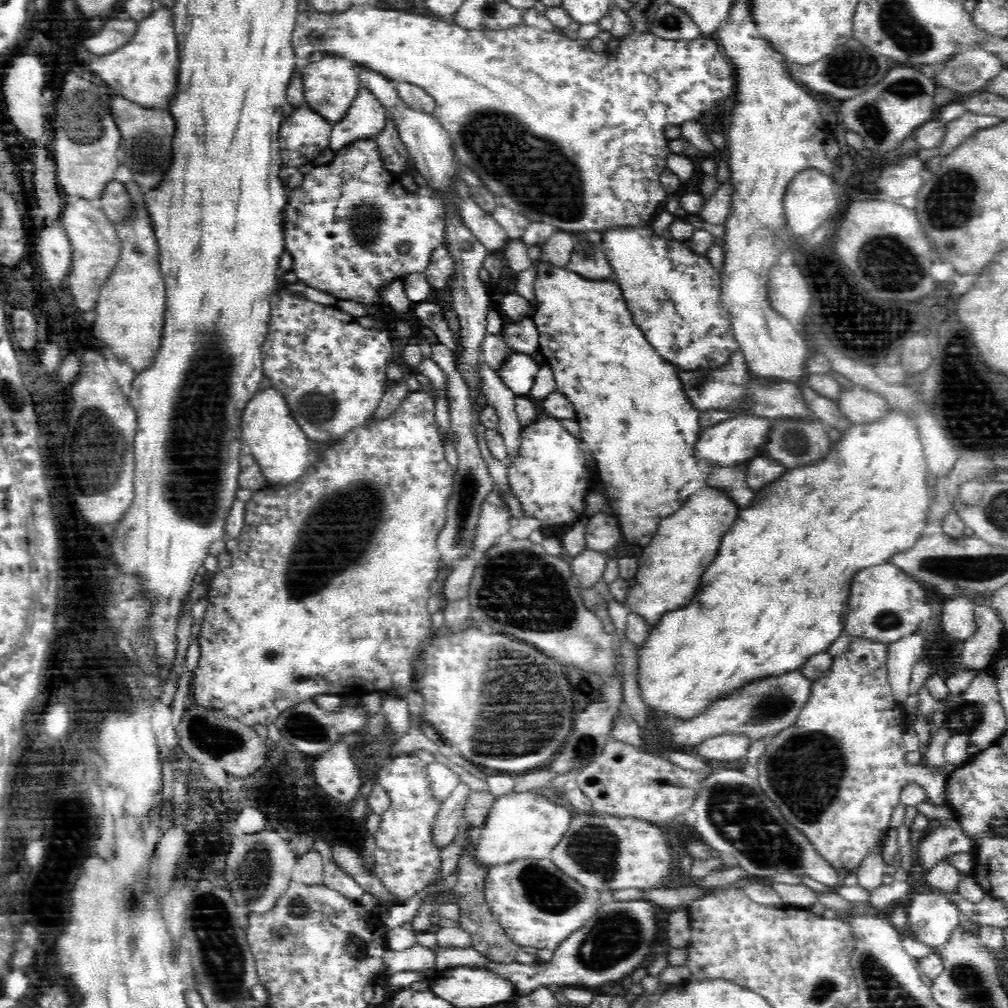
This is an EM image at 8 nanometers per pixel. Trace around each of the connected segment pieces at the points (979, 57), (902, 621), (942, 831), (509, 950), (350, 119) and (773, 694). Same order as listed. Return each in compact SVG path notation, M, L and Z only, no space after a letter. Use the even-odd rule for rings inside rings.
M985 50L964 51L955 54L937 69L933 79L936 85L951 88L955 93L963 89L979 89L1003 68L1003 61Z
M887 563L862 568L849 584L848 616L844 633L887 647L891 642L918 630L922 616L920 610L926 604L928 596L920 582L906 575L900 568Z
M948 807L949 817L932 826L930 833L919 846L916 857L926 869L952 854L968 854L978 850L978 841L960 823L960 813Z
M468 825L467 828L472 830L472 834L463 836L465 843L458 851L455 874L452 875L452 881L449 883L451 899L453 899L456 909L458 909L459 928L471 935L473 939L471 946L475 950L482 952L485 956L490 956L490 959L503 963L518 962L526 966L536 966L536 964L541 963L539 958L536 955L527 955L527 953L522 950L520 944L517 944L506 935L504 928L502 928L495 919L494 913L492 913L485 897L488 870L490 870L492 866L488 865L488 863L482 863L482 861L476 857L476 843L477 840L480 839L480 832L474 830L472 825ZM476 833L478 833L478 838L474 838Z
M360 84L355 95L344 116L333 123L329 143L334 151L352 140L372 138L384 126L386 107L374 91Z
M800 671L788 672L779 679L760 680L744 688L740 694L730 700L722 700L708 716L694 720L692 724L672 726L672 740L682 745L696 745L704 739L718 736L720 733L746 733L752 740L786 730L797 722L811 695L811 680Z

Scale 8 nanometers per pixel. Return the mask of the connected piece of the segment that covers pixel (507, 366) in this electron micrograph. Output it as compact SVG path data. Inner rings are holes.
M514 353L496 369L502 384L515 396L528 396L536 382L539 365L532 355Z

